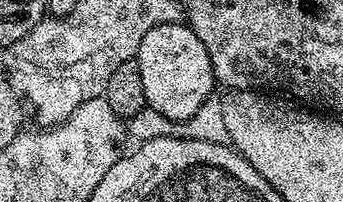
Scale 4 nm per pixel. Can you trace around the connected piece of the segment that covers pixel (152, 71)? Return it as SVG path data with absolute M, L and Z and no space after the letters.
M184 21L151 28L151 32L143 36L143 44L139 44L135 60L139 64L139 73L143 75L145 104L167 116L167 120L182 122L195 116L195 112L199 112L199 108L214 93L211 56L207 56L203 40L199 40L199 36L195 36L193 29Z

